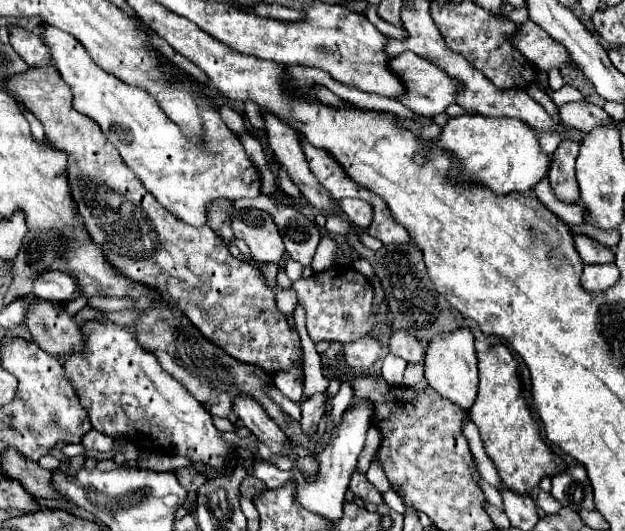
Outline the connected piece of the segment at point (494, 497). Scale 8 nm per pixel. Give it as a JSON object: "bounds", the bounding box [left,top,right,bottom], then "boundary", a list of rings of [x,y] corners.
{"bounds":[480,479,504,513],"boundary":[[[480,479],[480,487],[486,491],[486,499],[488,499],[494,507],[498,507],[498,509],[504,513],[504,505],[500,503],[500,493],[498,493],[494,487],[490,487],[484,479]]]}

